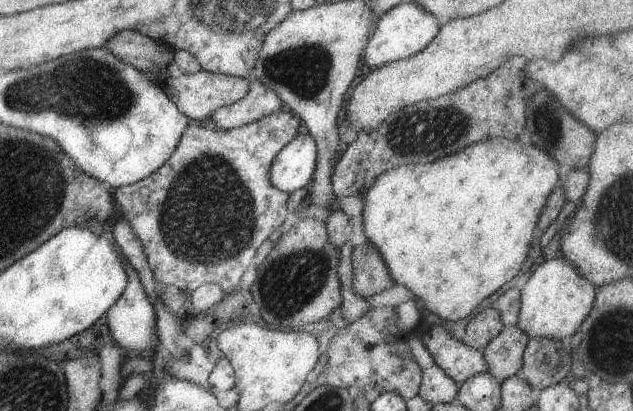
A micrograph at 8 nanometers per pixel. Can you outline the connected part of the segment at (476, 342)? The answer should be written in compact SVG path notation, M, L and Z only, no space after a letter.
M493 306L487 307L468 321L464 335L459 341L463 342L468 348L480 351L503 327L498 311Z

